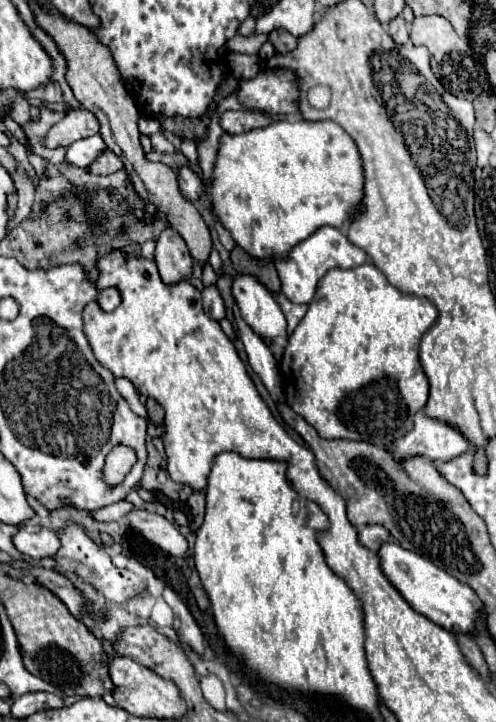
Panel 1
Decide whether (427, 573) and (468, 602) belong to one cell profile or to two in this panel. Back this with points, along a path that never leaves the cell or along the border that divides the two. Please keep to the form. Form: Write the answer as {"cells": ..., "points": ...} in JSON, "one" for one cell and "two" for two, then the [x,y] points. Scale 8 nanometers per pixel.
{"cells":"one","points":[[450,608]]}

